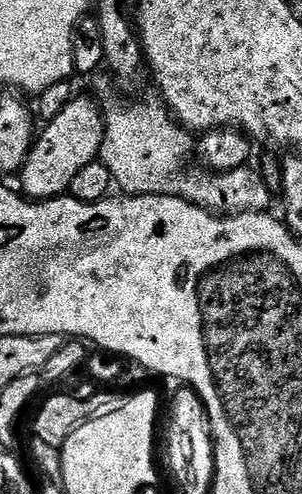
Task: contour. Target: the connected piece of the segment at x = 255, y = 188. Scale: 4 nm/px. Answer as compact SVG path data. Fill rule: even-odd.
M116 98L104 102L102 113L104 115L104 136L100 149L99 161L110 169L113 183L124 190L125 195L134 194L173 194L176 198L184 198L193 202L195 206L201 206L204 210L213 211L221 216L239 214L241 212L264 212L274 198L274 191L268 187L266 180L260 175L259 169L251 165L243 166L230 172L217 174L207 168L200 170L188 170L188 157L194 154L194 138L185 130L167 106L156 102L136 102L126 104Z

